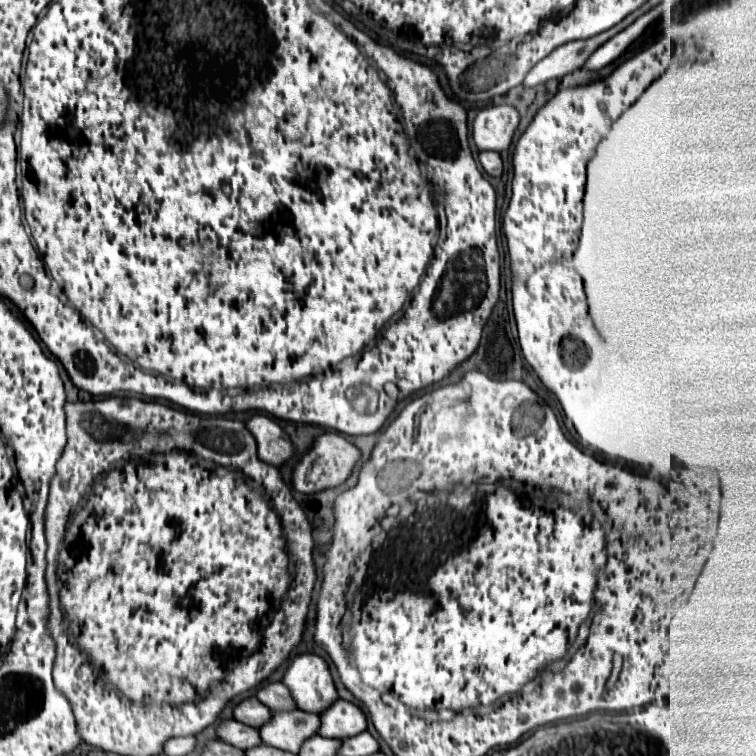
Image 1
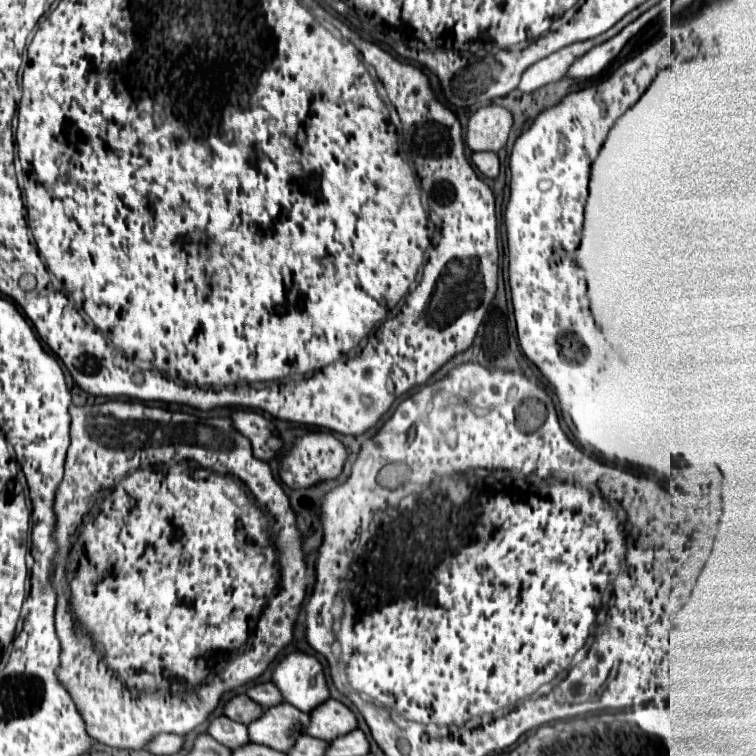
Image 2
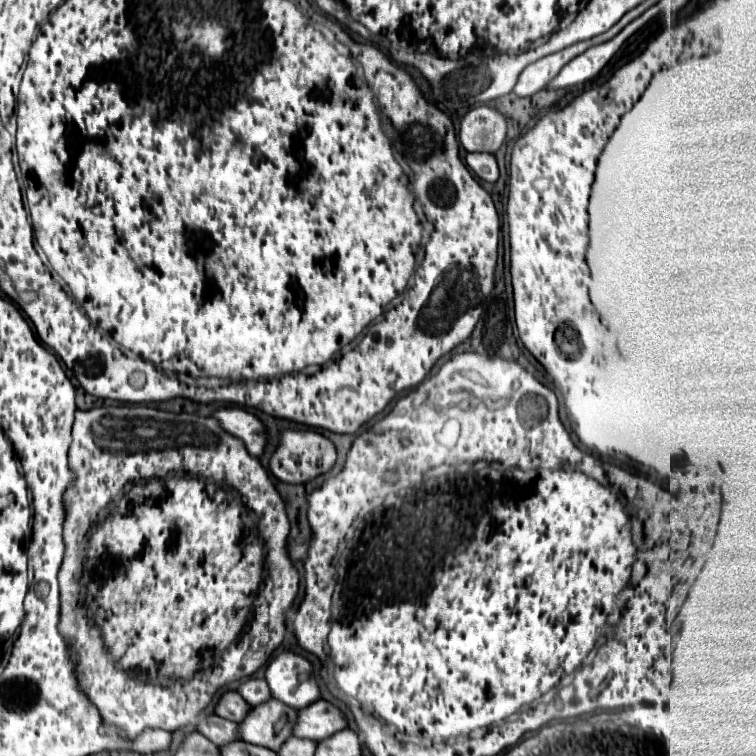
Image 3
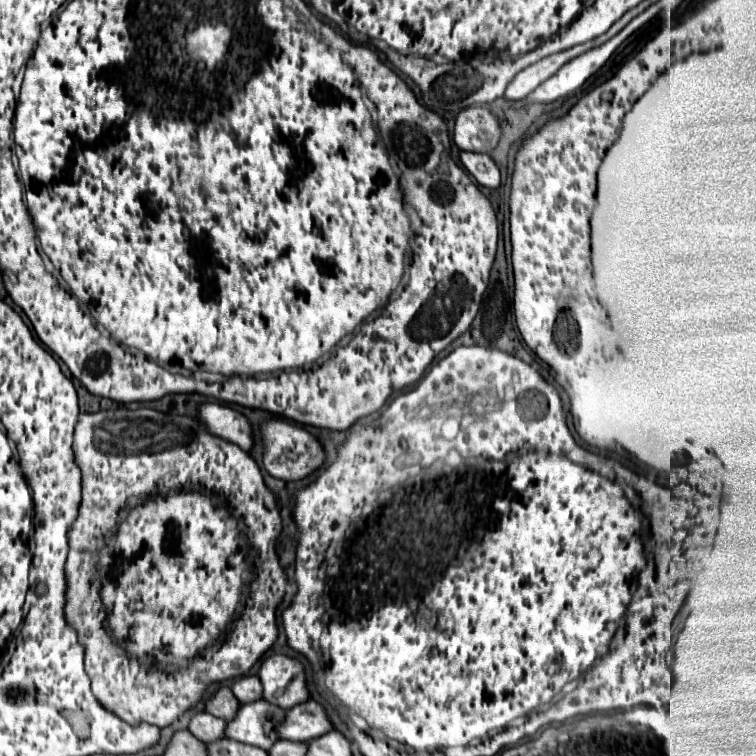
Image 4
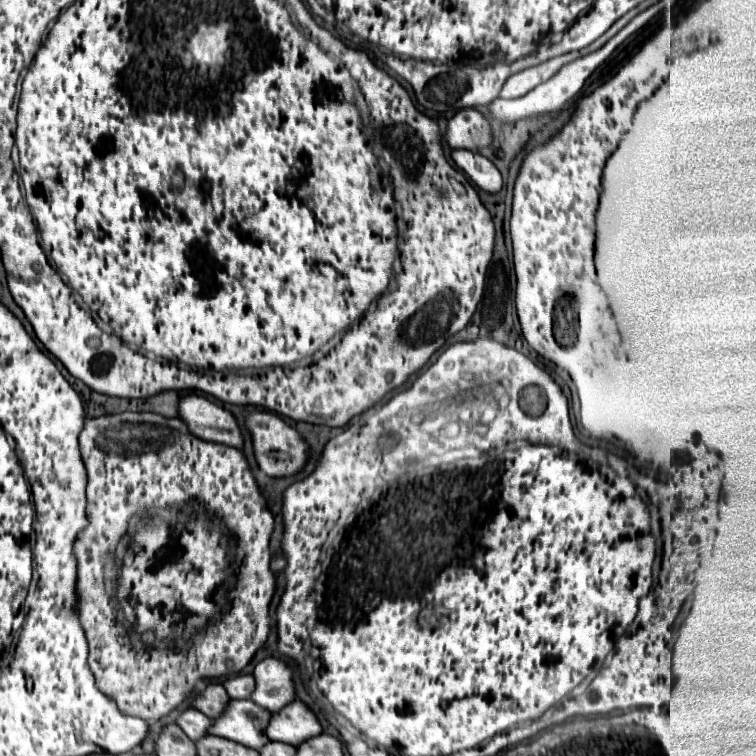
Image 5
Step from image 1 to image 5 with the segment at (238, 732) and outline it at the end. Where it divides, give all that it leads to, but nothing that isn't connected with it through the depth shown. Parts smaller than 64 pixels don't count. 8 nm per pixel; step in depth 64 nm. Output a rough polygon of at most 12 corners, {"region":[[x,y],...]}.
{"region":[[196,708],[178,714],[176,724],[190,740],[206,734],[210,718]]}

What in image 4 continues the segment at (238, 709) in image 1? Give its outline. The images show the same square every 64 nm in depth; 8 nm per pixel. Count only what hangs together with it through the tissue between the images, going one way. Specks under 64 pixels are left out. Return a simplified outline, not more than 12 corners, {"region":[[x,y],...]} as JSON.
{"region":[[218,688],[204,710],[232,720],[238,708],[230,688]]}

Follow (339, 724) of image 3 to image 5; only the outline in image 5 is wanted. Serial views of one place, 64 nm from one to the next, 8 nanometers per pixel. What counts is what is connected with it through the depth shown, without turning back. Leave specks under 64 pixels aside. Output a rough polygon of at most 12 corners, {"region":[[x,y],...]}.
{"region":[[300,700],[274,712],[264,734],[292,746],[318,736],[320,722]]}

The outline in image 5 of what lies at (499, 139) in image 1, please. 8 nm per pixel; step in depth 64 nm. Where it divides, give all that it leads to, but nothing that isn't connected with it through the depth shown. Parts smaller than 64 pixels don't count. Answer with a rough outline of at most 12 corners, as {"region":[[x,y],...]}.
{"region":[[458,110],[446,126],[450,148],[480,150],[492,142],[488,120]]}

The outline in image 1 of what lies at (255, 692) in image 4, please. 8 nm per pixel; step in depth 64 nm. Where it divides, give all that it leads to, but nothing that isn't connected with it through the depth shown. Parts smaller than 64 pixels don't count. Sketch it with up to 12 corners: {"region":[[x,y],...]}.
{"region":[[282,682],[258,688],[256,698],[270,710],[292,710],[296,704]]}

